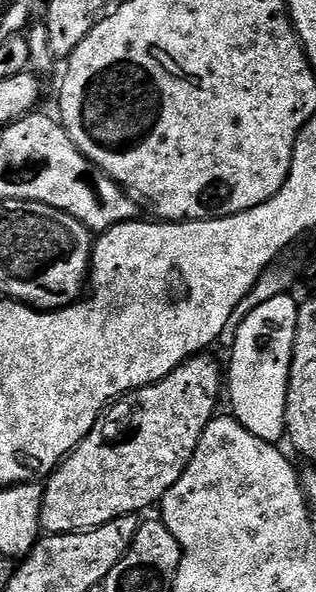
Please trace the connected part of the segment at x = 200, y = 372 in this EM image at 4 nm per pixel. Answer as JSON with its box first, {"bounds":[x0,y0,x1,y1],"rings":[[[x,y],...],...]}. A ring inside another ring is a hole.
{"bounds":[41,353,225,535],"rings":[[[200,353],[191,356],[182,363],[177,369],[173,369],[173,373],[169,373],[161,381],[149,383],[145,387],[138,387],[137,390],[131,391],[128,395],[122,396],[114,405],[108,406],[103,414],[99,416],[99,420],[93,425],[93,429],[89,434],[75,446],[75,450],[59,464],[57,470],[47,476],[45,486],[43,488],[43,504],[41,505],[41,528],[49,535],[72,535],[75,531],[91,531],[95,527],[105,525],[109,521],[113,521],[122,515],[139,515],[143,513],[146,507],[158,504],[165,497],[165,493],[169,489],[173,489],[173,485],[177,485],[177,481],[181,477],[181,473],[185,473],[185,469],[189,465],[189,461],[193,457],[193,453],[197,449],[197,445],[201,441],[201,433],[205,433],[205,429],[216,418],[217,410],[215,406],[219,403],[219,391],[224,390],[225,375],[213,360],[210,354]]]}

